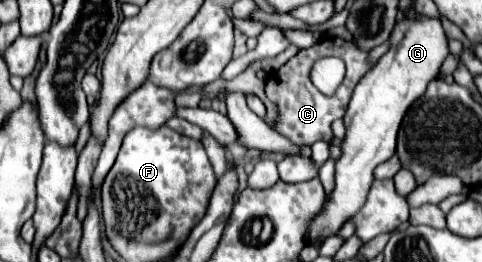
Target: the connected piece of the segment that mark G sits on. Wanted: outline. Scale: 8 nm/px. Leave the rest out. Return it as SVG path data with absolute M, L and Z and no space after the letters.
M418 16L416 22L404 18L394 26L392 48L376 62L376 68L372 68L354 88L354 96L344 116L348 132L342 144L344 154L340 160L336 160L336 186L330 200L326 202L328 206L320 210L310 224L310 242L318 236L334 236L340 226L352 214L356 214L356 210L362 208L374 178L374 168L386 162L396 152L396 134L406 110L416 98L426 92L428 82L438 76L448 52L450 50L446 44L446 34L438 18Z

